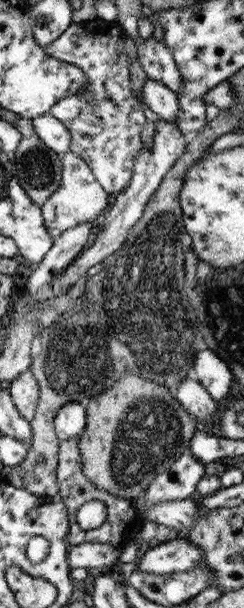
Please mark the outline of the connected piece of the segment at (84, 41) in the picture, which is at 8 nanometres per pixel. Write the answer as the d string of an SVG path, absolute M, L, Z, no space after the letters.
M97 18L72 23L44 48L49 57L75 64L84 71L85 91L60 99L48 114L66 125L71 134L70 152L84 160L101 187L112 196L121 193L132 178L136 155L143 147L140 134L146 124L144 111L130 83L130 58L124 43L126 37L127 32L116 21Z

